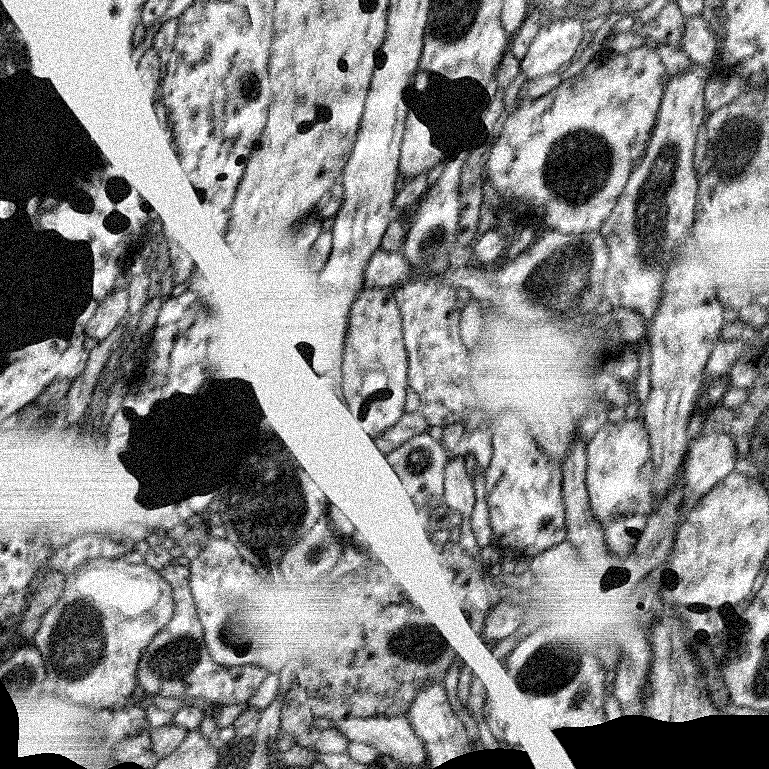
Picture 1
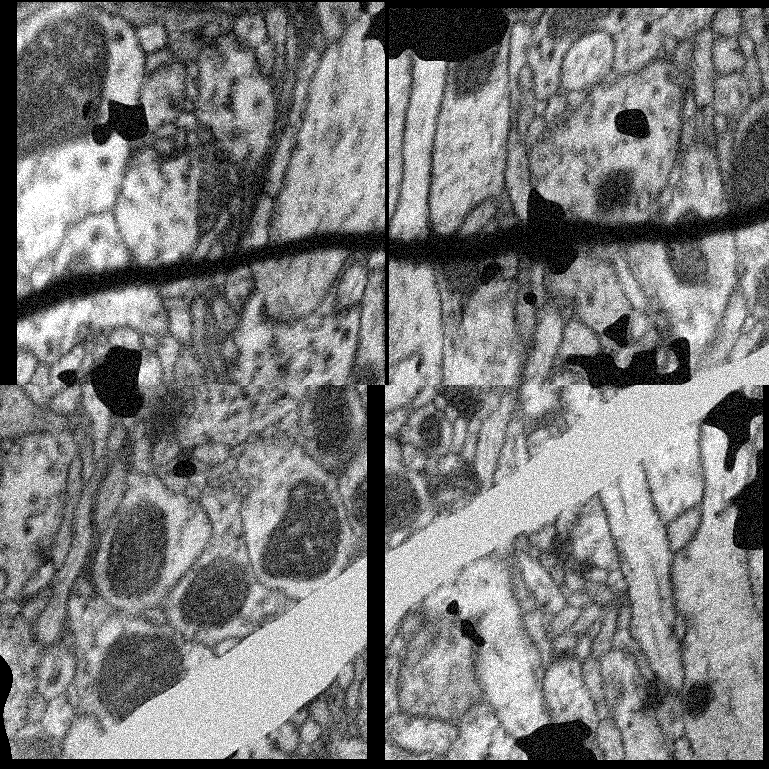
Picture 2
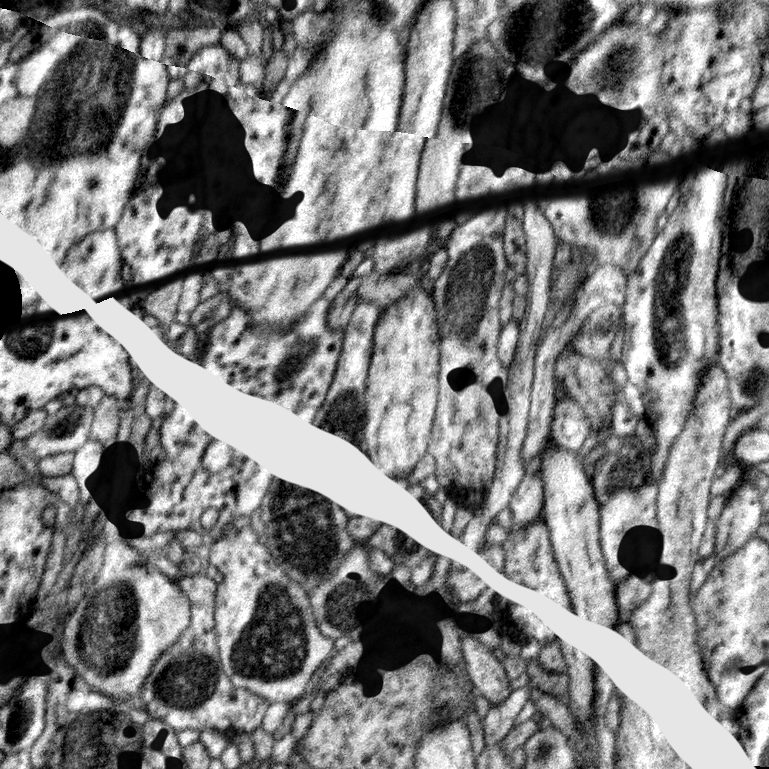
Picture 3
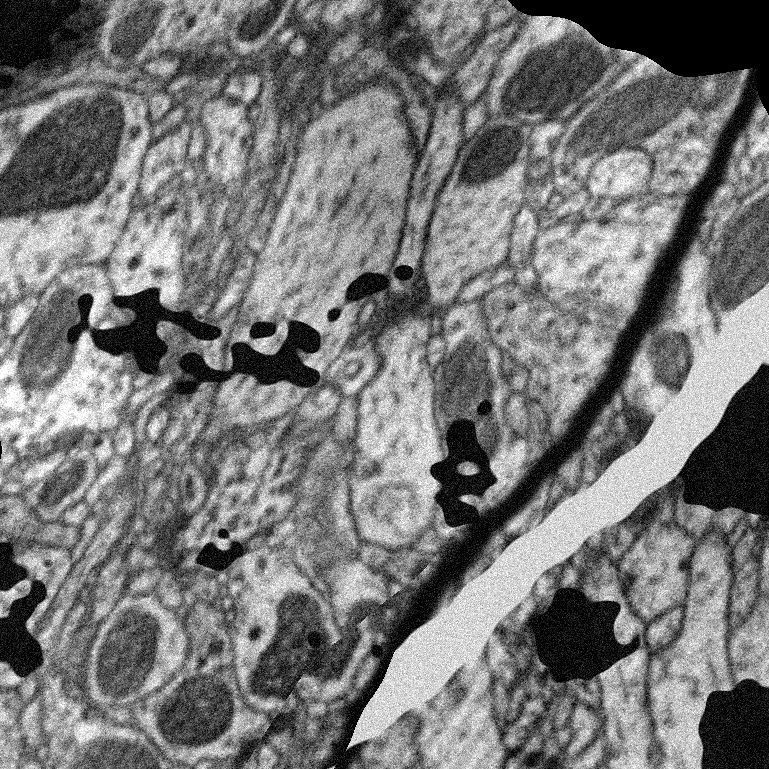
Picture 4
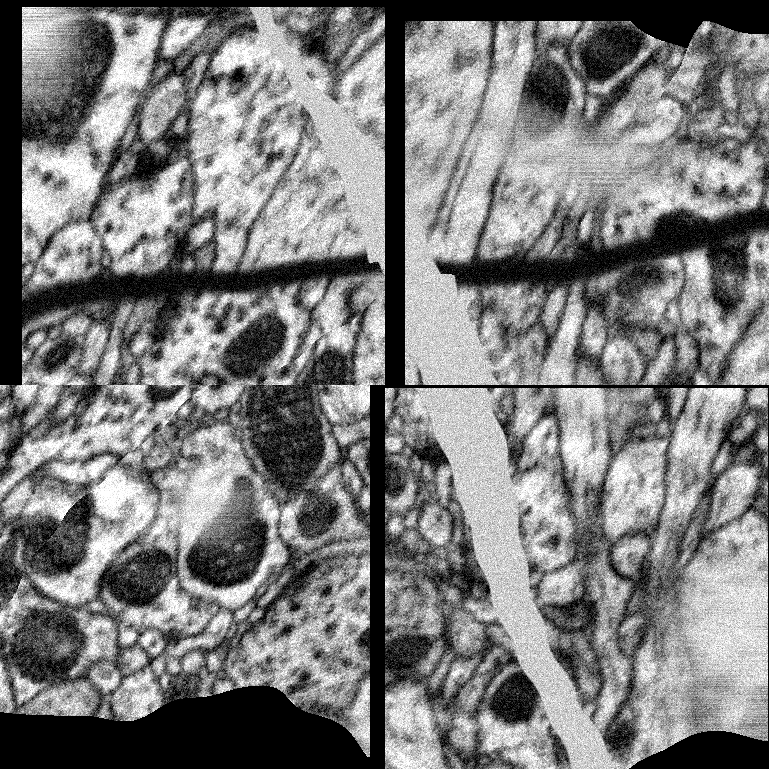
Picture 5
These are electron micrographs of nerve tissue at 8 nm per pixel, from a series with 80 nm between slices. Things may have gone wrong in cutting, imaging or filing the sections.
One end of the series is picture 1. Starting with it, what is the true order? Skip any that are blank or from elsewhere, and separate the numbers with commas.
1, 5, 3, 2, 4

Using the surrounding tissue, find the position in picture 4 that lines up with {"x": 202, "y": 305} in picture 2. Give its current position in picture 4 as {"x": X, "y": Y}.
{"x": 176, "y": 403}

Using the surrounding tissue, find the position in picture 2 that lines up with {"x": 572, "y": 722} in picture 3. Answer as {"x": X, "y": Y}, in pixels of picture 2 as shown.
{"x": 641, "y": 636}

